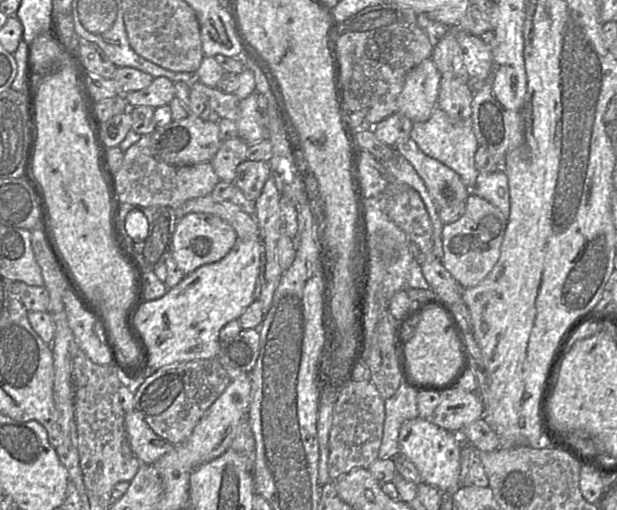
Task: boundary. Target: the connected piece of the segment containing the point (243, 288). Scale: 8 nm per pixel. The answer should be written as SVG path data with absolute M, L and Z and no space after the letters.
M238 239L222 259L200 266L161 298L146 301L134 317L134 324L149 349L149 362L143 378L165 366L217 358L221 328L237 320L254 301L259 263L260 240Z

